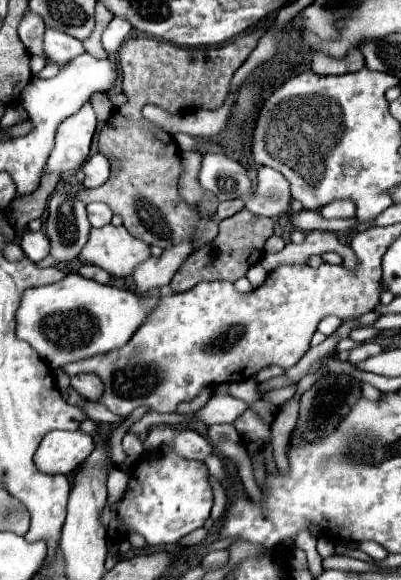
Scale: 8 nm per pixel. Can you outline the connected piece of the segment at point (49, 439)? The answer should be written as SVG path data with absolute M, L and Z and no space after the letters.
M50 431L36 455L34 463L42 473L68 475L94 451L94 437L82 431Z

